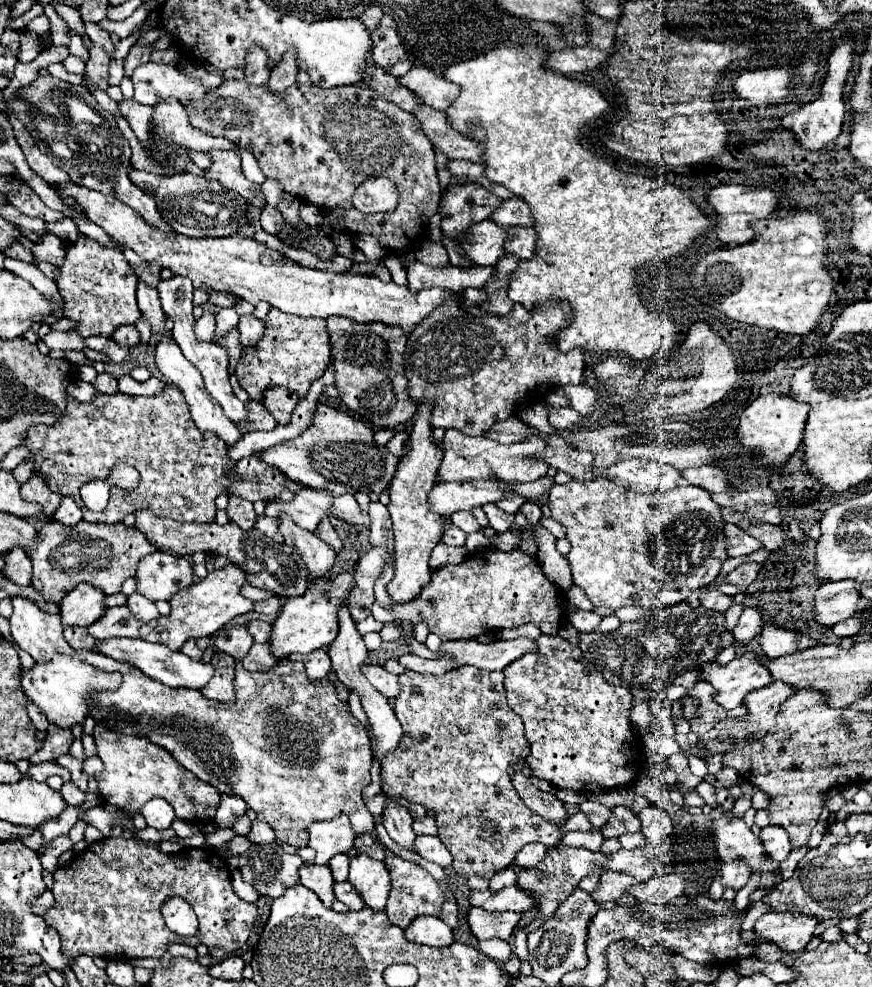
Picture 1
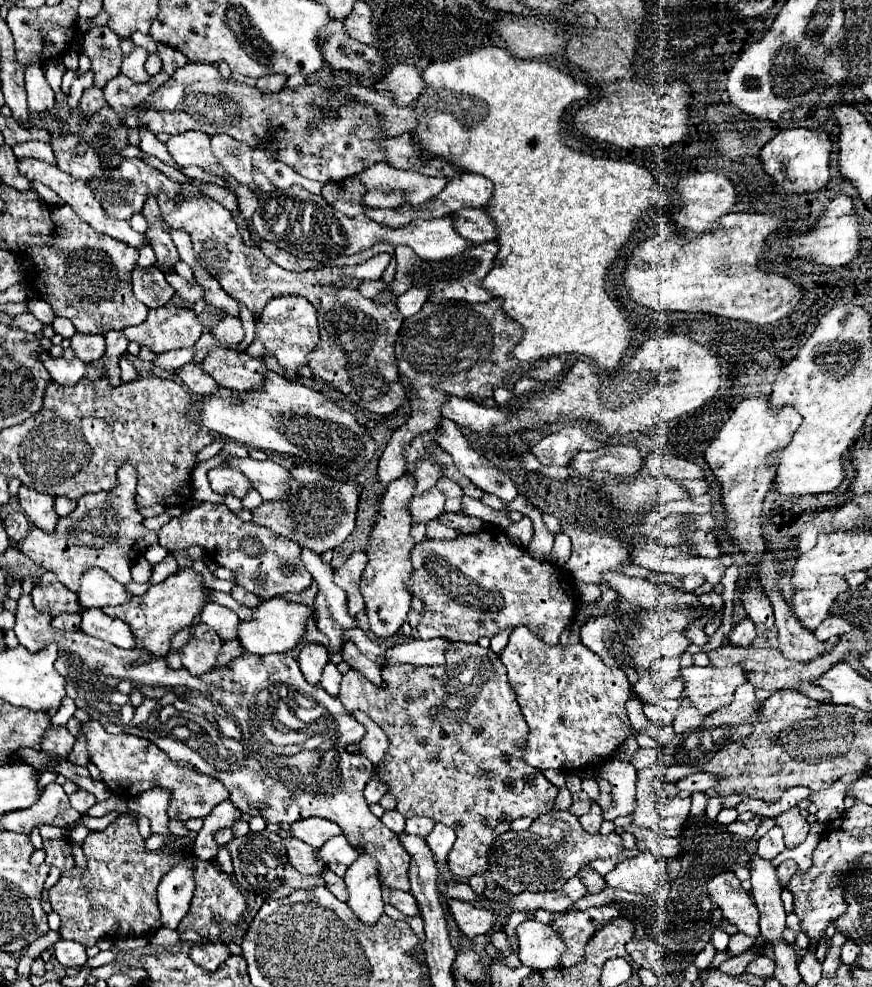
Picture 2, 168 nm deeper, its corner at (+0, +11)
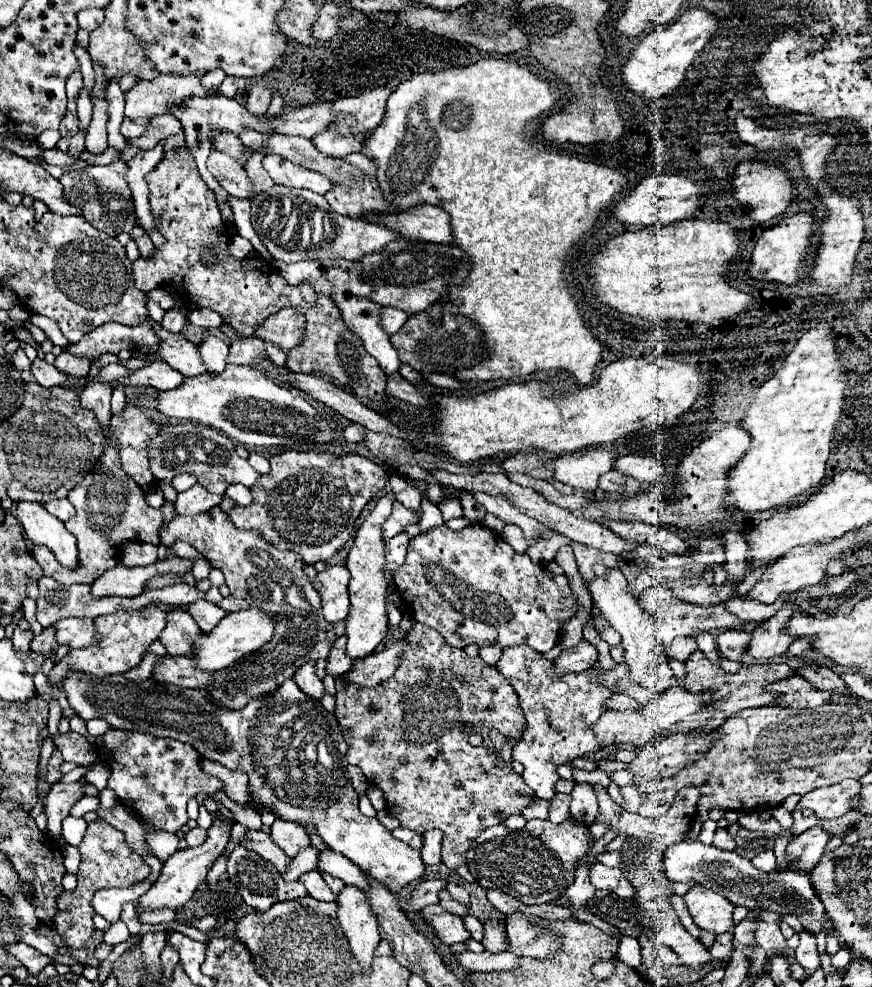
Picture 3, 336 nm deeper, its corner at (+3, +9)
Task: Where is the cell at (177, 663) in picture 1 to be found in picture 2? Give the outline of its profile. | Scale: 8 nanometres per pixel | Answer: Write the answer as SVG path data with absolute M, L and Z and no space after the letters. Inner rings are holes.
M83 610L81 614L81 630L93 638L99 640L107 640L117 648L123 650L133 650L133 648L141 648L139 640L135 638L135 634L131 632L131 628L121 622L119 618L111 618L105 616L101 610Z

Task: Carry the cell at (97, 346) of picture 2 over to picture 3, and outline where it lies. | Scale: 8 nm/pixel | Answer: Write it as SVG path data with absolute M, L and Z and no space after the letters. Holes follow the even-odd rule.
M64 350L64 352L56 358L54 366L56 366L58 370L62 370L64 374L74 376L74 378L86 378L88 372L90 372L90 362L84 362L82 358L76 358L76 356L68 354L68 350Z

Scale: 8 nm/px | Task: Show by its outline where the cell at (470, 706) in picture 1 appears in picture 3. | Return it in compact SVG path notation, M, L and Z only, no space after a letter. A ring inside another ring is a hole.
M414 622L412 630L406 634L404 640L408 642L408 646L406 646L406 650L400 654L400 664L398 664L394 676L388 678L388 680L384 680L378 688L356 688L356 686L352 686L352 684L346 684L340 676L336 678L336 690L338 690L338 692L336 692L336 710L334 710L334 716L336 716L338 724L340 724L340 730L342 730L344 740L346 740L346 744L348 744L348 752L346 752L348 764L358 766L370 784L380 786L380 788L384 790L386 806L388 806L388 810L392 810L390 814L394 814L394 816L400 820L400 826L410 828L410 830L414 830L414 832L426 832L426 830L432 830L432 828L442 830L442 832L444 832L444 838L442 838L442 862L444 862L450 870L454 870L456 866L466 864L466 862L464 862L464 854L466 854L466 850L468 850L468 844L472 844L472 840L474 840L482 830L486 830L486 828L490 828L490 826L494 826L494 824L502 824L502 822L504 822L508 816L512 816L512 814L520 814L520 810L526 808L528 804L532 804L534 798L536 798L536 796L532 794L532 790L528 790L528 784L524 782L524 778L522 778L520 774L516 774L514 768L512 768L512 746L522 738L522 734L524 734L524 730L526 730L526 718L524 718L524 712L520 710L516 692L512 690L512 686L508 684L508 680L496 670L496 666L486 664L486 662L480 660L478 656L476 656L476 658L470 658L470 656L468 656L464 650L460 650L460 648L450 648L450 646L444 642L444 638L440 638L440 634L436 634L436 630L432 630L432 628L424 626L424 624L418 624L418 622ZM490 730L498 730L500 734L504 734L504 736L508 738L506 744L504 744L504 750L502 750L502 754L500 754L502 760L506 762L506 766L502 766L502 768L494 766L494 758L496 758L496 756L494 756L494 754L488 754L488 748L484 748L484 746L482 746L482 748L474 748L474 746L470 746L470 742L468 742L468 736L470 736L470 734L478 732L478 734L482 734L482 736L488 736Z

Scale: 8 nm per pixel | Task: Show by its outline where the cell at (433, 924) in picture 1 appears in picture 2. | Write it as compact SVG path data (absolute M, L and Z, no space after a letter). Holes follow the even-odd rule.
M383 886L383 900L391 902L395 908L399 908L405 916L421 916L417 900L409 892L399 892L399 890L389 890Z

